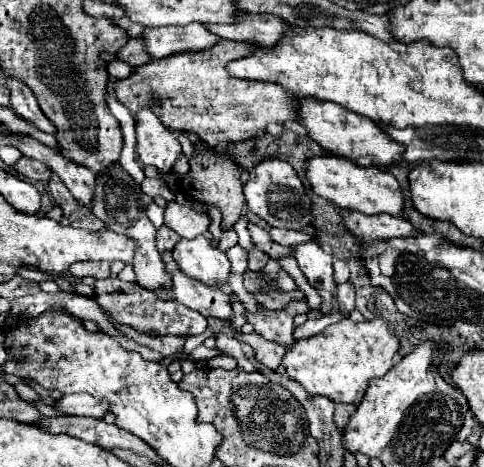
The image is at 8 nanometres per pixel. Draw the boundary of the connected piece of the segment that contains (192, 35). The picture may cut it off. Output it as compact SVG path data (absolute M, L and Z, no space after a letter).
M187 24L147 28L143 40L147 52L159 60L161 56L171 56L173 52L199 52L201 48L211 48L221 38L213 36L205 24Z

